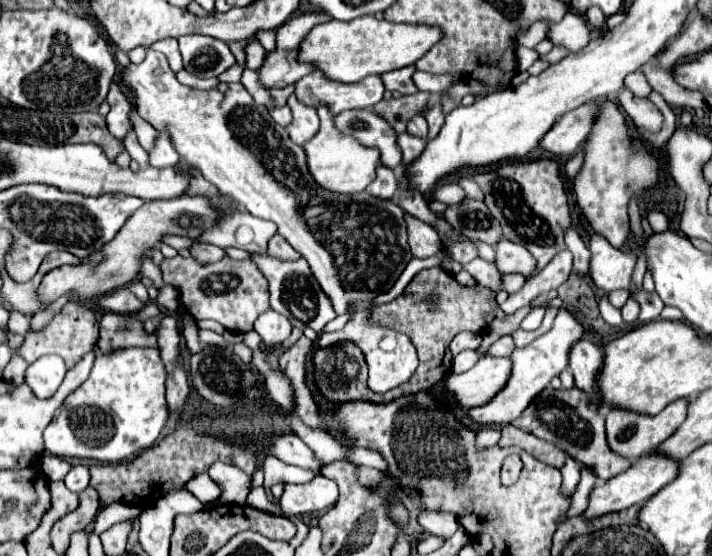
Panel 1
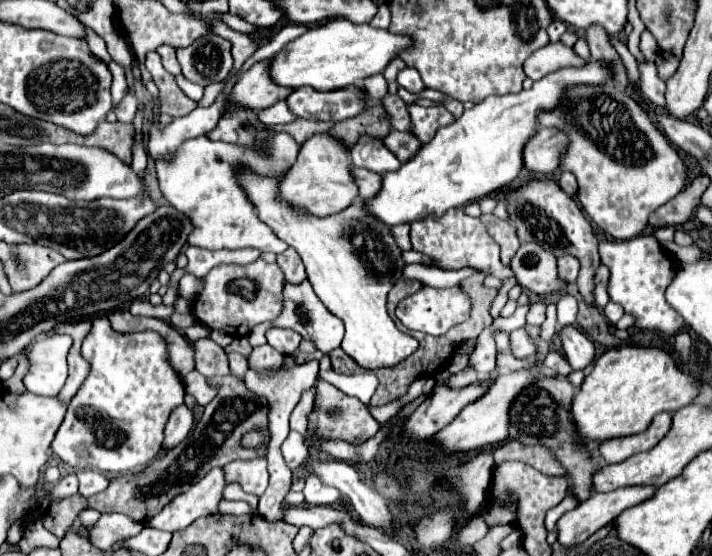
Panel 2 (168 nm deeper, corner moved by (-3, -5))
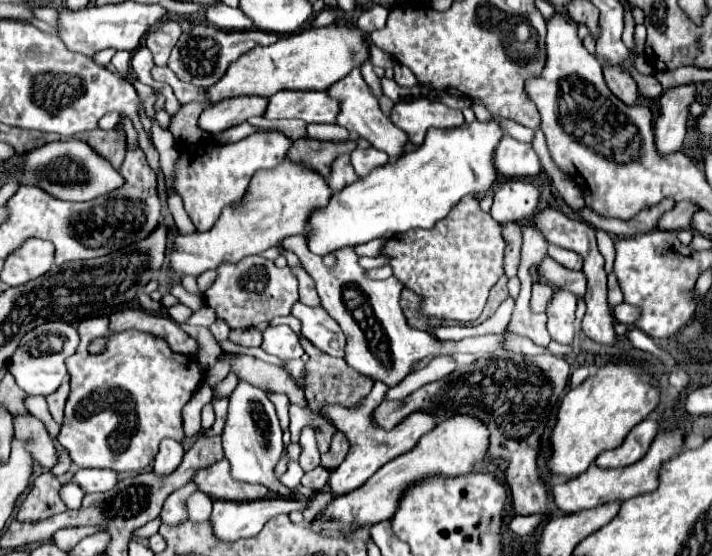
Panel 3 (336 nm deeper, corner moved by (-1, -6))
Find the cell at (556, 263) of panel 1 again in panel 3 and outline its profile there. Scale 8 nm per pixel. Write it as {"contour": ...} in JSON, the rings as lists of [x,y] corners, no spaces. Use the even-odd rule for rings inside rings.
{"contour":[[[549,246],[547,252],[549,252],[549,256],[551,256],[555,262],[559,262],[561,266],[565,266],[565,268],[569,268],[569,270],[581,270],[581,266],[583,266],[581,256],[575,254],[575,252],[571,252],[571,250],[557,248],[557,246]]]}

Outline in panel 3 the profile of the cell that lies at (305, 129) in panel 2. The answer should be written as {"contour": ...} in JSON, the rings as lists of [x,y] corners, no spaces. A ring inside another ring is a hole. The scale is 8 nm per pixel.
{"contour":[[[307,124],[307,136],[319,140],[347,140],[349,132],[337,124]]]}

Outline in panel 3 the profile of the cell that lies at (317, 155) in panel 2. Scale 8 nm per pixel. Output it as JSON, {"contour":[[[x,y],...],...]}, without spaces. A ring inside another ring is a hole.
{"contour":[[[285,160],[273,170],[261,170],[251,180],[249,194],[239,208],[225,208],[217,224],[207,232],[177,236],[171,254],[171,270],[177,278],[183,274],[199,276],[205,270],[213,270],[221,262],[239,262],[245,256],[261,254],[287,236],[303,234],[313,210],[325,208],[331,196],[333,190],[327,180],[315,170],[297,166],[297,162]]]}

